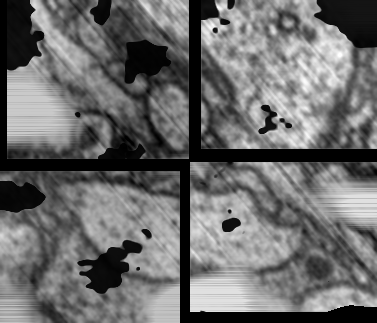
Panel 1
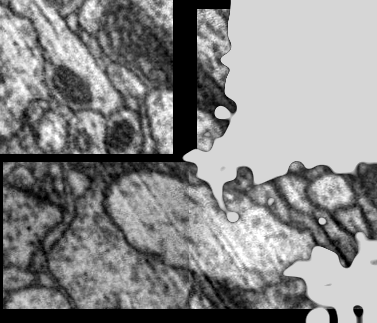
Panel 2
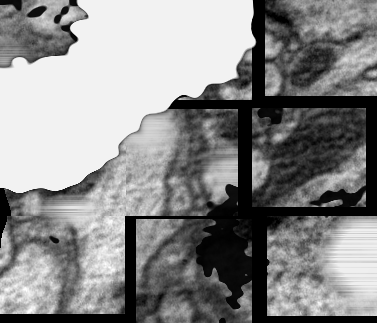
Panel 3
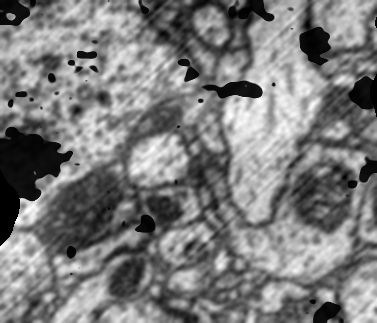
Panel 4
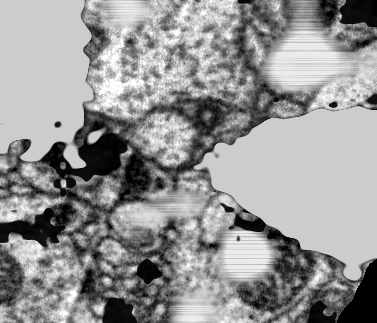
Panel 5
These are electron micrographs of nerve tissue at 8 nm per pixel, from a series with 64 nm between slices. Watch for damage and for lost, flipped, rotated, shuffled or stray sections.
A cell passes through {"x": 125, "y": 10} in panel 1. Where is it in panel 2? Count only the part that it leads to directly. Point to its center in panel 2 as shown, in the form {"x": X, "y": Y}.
{"x": 126, "y": 36}

